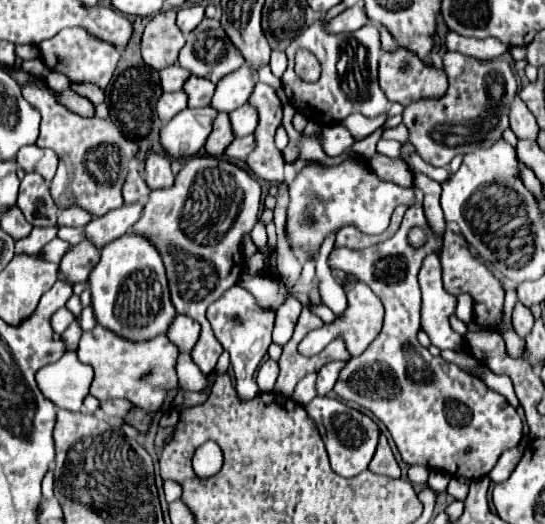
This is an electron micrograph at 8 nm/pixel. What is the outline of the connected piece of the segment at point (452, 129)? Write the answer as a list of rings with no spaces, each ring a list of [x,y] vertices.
[[[447,51],[443,63],[449,79],[447,95],[435,103],[429,99],[411,103],[403,113],[403,125],[409,129],[409,143],[421,159],[433,167],[447,167],[455,155],[465,155],[477,147],[495,143],[495,139],[509,127],[507,107],[517,93],[517,79],[505,59],[479,61],[475,57]]]

